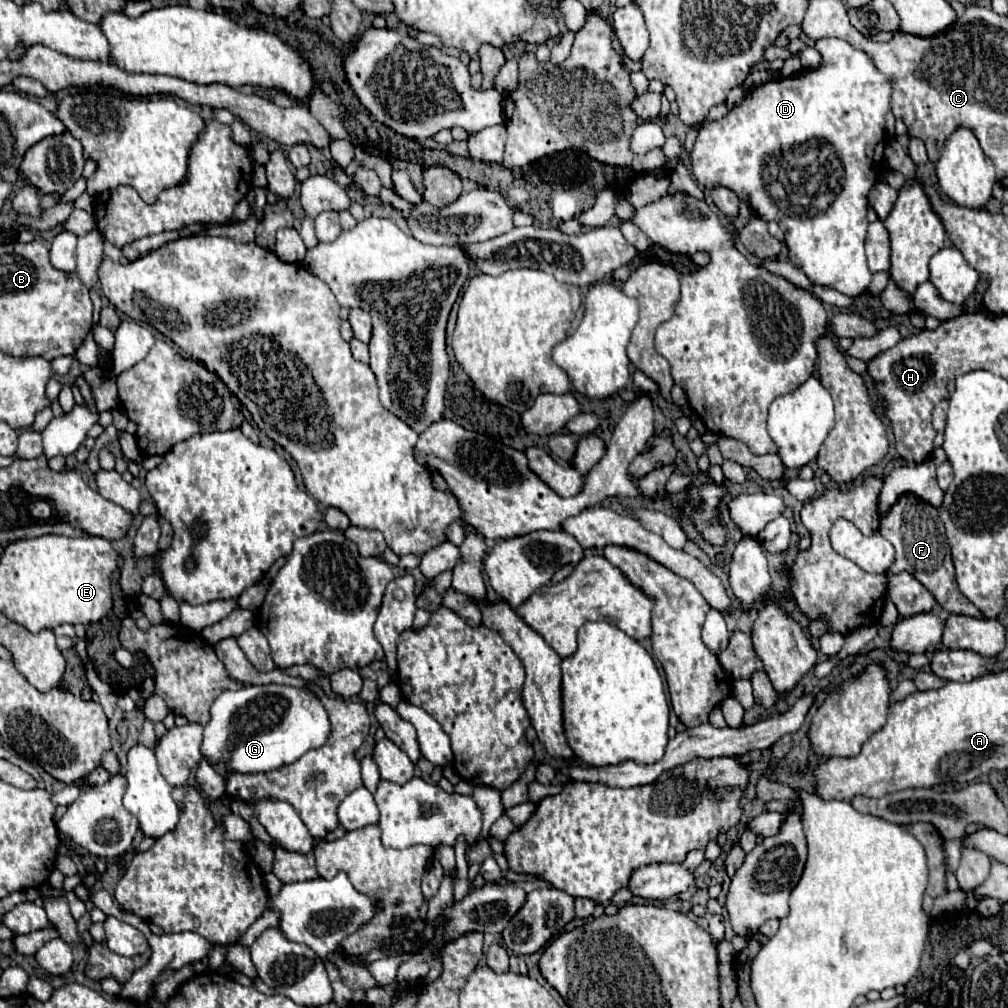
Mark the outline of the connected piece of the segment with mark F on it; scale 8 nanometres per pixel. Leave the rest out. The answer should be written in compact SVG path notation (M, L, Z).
M901 494L901 498L897 498L897 502L891 506L889 514L881 520L879 532L893 544L897 552L895 564L889 568L891 574L899 574L903 570L911 572L935 596L941 608L951 614L985 618L957 588L955 568L951 562L951 548L949 548L945 528L935 506L917 498L915 494Z

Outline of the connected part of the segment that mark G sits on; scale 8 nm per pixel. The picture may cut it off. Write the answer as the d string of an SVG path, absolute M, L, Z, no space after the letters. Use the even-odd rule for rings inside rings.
M265 684L265 686L245 686L241 690L225 690L211 706L211 720L205 726L201 754L209 758L211 766L223 776L227 770L235 772L269 772L285 764L295 762L311 748L321 748L331 732L329 716L321 700L309 688Z

